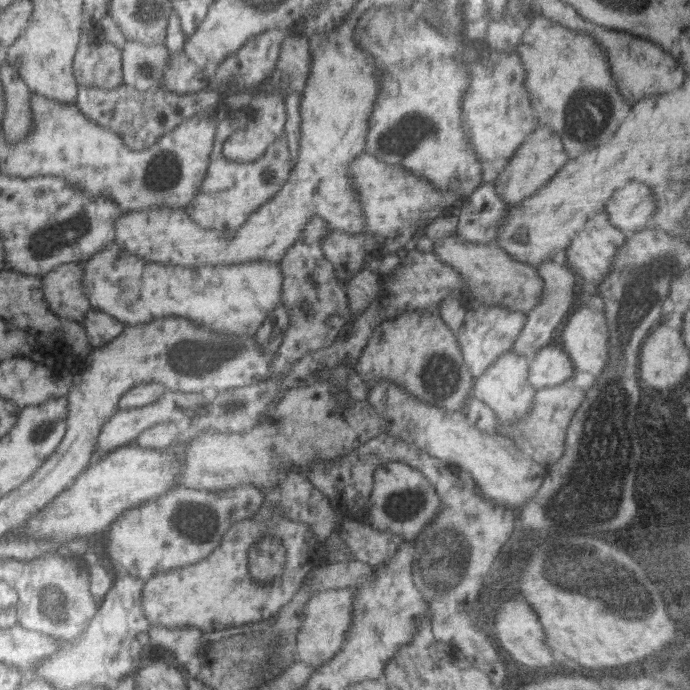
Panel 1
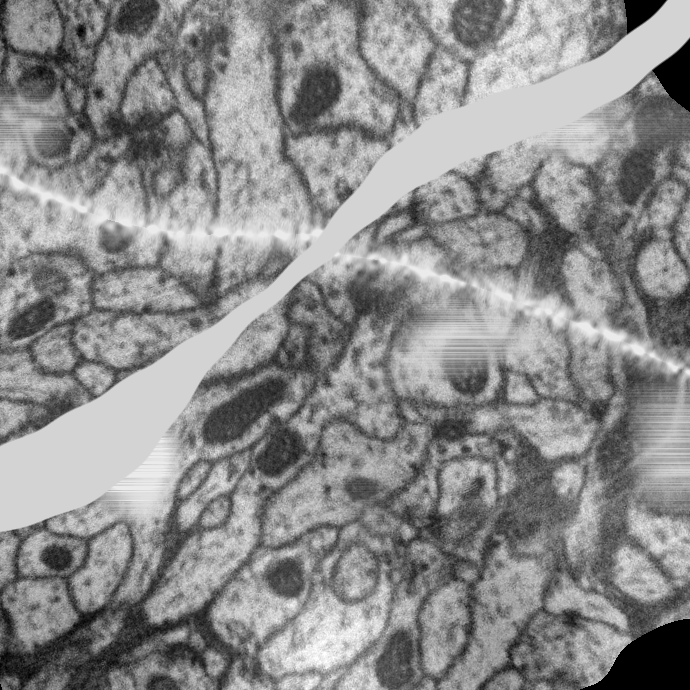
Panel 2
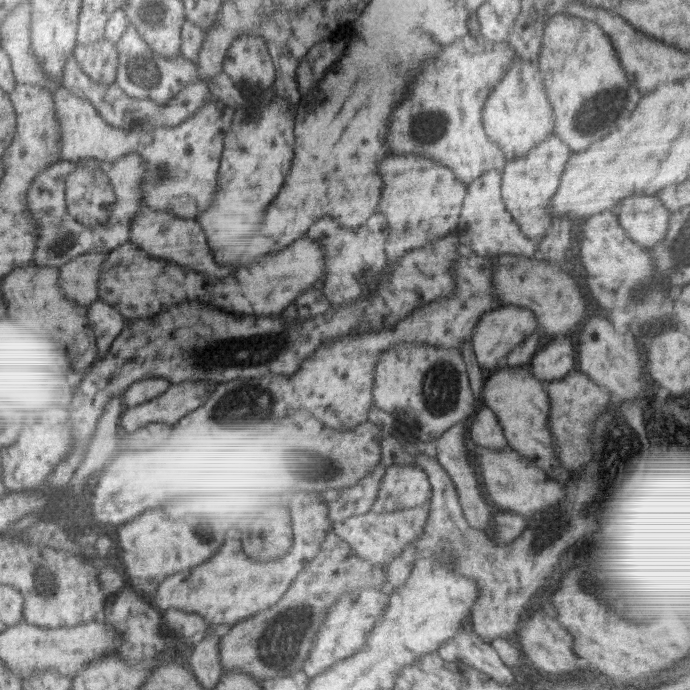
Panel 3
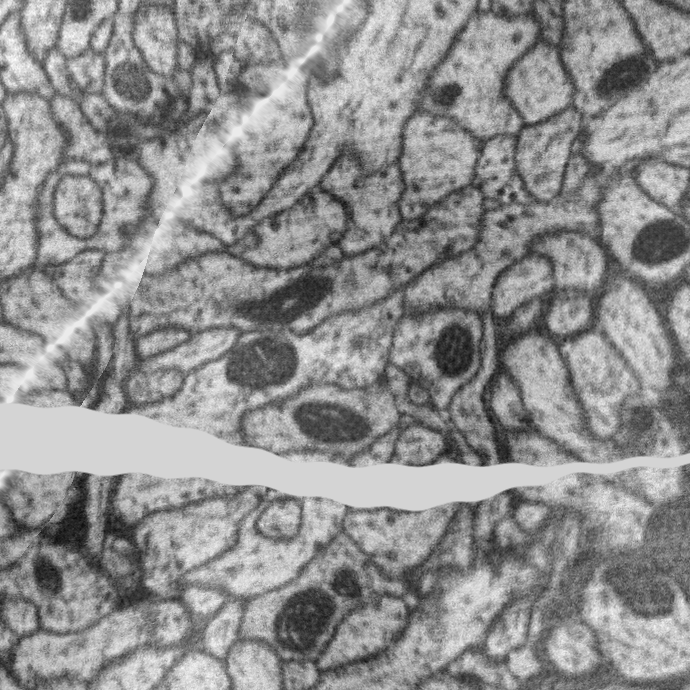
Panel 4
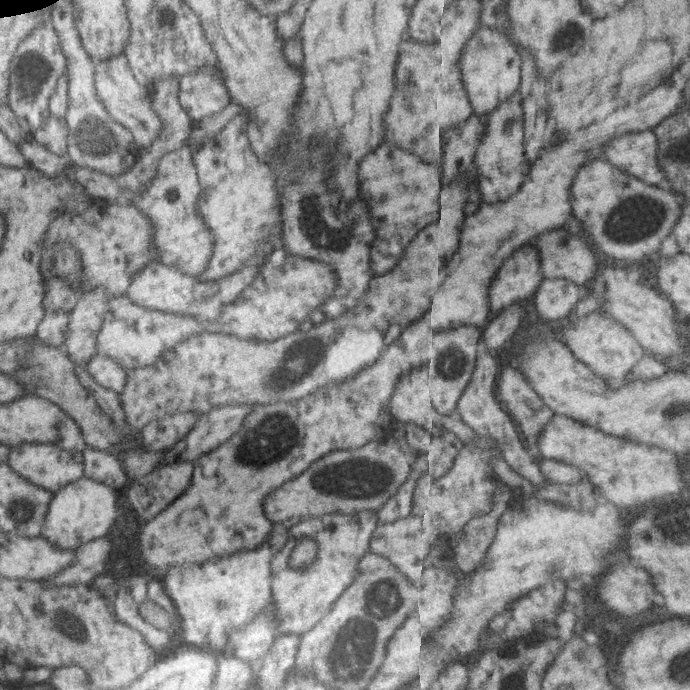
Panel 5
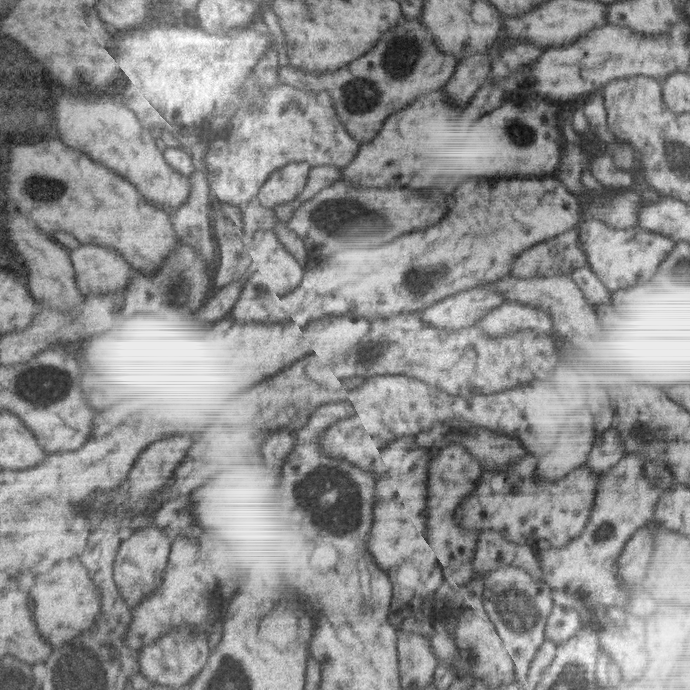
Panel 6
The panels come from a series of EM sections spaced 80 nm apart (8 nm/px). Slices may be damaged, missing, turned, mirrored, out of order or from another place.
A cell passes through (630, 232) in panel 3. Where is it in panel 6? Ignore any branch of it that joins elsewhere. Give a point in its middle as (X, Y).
(15, 447)

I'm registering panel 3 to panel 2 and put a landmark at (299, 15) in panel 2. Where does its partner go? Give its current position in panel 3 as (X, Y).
(426, 53)

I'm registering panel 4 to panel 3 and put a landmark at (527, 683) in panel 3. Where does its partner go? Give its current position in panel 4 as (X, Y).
(539, 685)

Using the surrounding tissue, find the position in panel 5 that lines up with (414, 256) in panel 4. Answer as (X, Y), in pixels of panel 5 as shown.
(392, 310)

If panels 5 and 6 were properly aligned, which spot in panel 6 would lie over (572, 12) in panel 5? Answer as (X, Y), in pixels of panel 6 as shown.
(50, 602)

